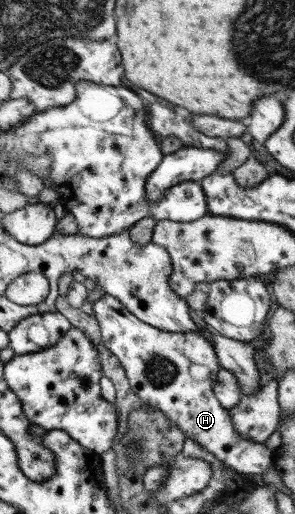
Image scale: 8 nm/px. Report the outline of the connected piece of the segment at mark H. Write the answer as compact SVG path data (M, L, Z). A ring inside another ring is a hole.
M106 294L100 295L99 299L93 303L92 311L94 313L91 317L98 325L102 346L116 356L126 374L129 388L143 403L147 403L153 409L160 410L162 414L166 414L166 418L176 424L176 428L180 429L184 438L191 437L199 444L199 447L212 453L212 456L216 456L226 466L232 467L241 474L260 476L264 471L274 467L274 462L271 459L274 452L262 445L240 438L233 431L230 413L214 397L212 382L214 382L214 375L220 367L216 365L214 348L204 333L200 331L179 333L155 329L131 315L124 305L119 303L118 299Z

